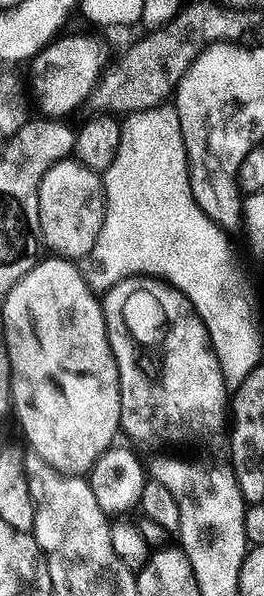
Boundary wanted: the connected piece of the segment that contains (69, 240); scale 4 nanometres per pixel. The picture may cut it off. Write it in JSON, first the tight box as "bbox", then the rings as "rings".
{"bbox":[36,158,104,261],"rings":[[[75,158],[59,161],[46,171],[39,184],[39,219],[36,222],[43,246],[64,260],[78,261],[98,239],[104,218],[103,178]]]}

